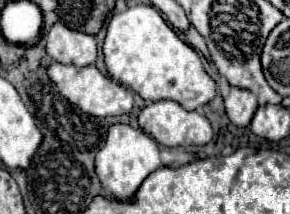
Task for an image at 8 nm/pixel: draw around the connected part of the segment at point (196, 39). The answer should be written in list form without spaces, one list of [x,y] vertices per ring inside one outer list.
[[[190,26],[190,28],[188,28],[184,34],[186,34],[186,42],[188,42],[188,44],[190,44],[194,50],[200,50],[200,52],[202,52],[206,58],[210,58],[208,48],[204,46],[204,38],[202,38],[202,36],[196,32],[196,28],[194,28],[194,26]]]

